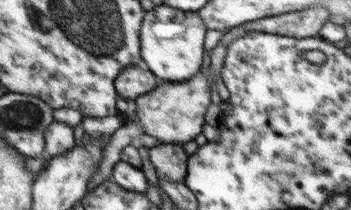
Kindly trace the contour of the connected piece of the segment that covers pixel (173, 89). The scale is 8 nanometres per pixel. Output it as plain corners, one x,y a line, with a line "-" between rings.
210,67
181,83
159,81
153,90
139,95
135,100
137,123
143,128
144,134
155,137
161,143
184,144
195,140
205,124
203,120
211,104
211,92
216,86
215,75

